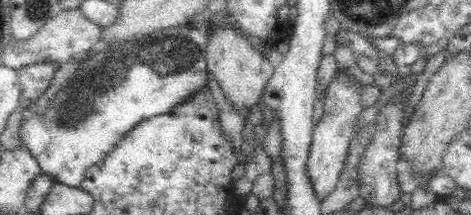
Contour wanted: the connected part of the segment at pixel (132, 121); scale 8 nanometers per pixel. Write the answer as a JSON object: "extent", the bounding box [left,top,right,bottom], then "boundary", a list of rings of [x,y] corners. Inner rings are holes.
{"extent":[21,24,208,188],"boundary":[[[188,24],[118,42],[118,47],[96,47],[82,62],[72,82],[61,89],[42,115],[26,116],[21,122],[22,144],[38,161],[40,170],[55,183],[81,188],[87,170],[106,158],[134,126],[160,115],[167,115],[180,104],[208,90],[207,37]]]}

